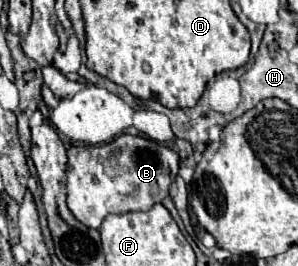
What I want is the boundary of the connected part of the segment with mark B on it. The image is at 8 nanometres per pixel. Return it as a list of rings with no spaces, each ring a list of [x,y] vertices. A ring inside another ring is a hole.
[[[131,134],[101,146],[71,146],[67,158],[67,206],[89,228],[99,228],[109,214],[143,212],[163,202],[179,172],[179,156],[169,146]]]

